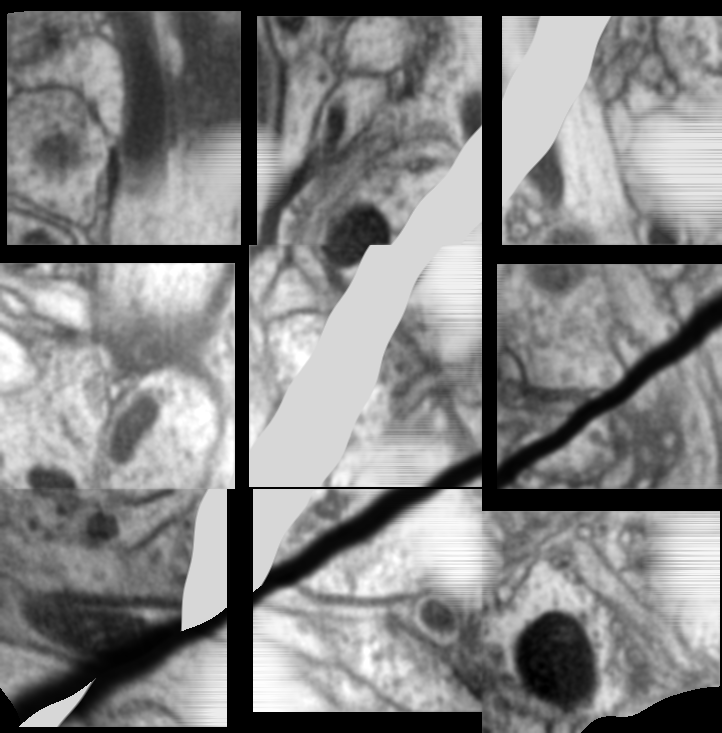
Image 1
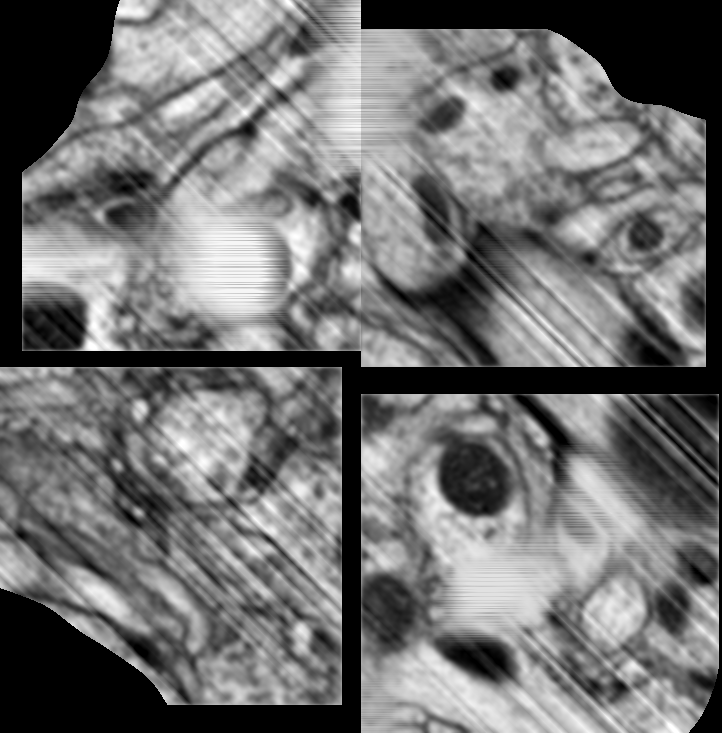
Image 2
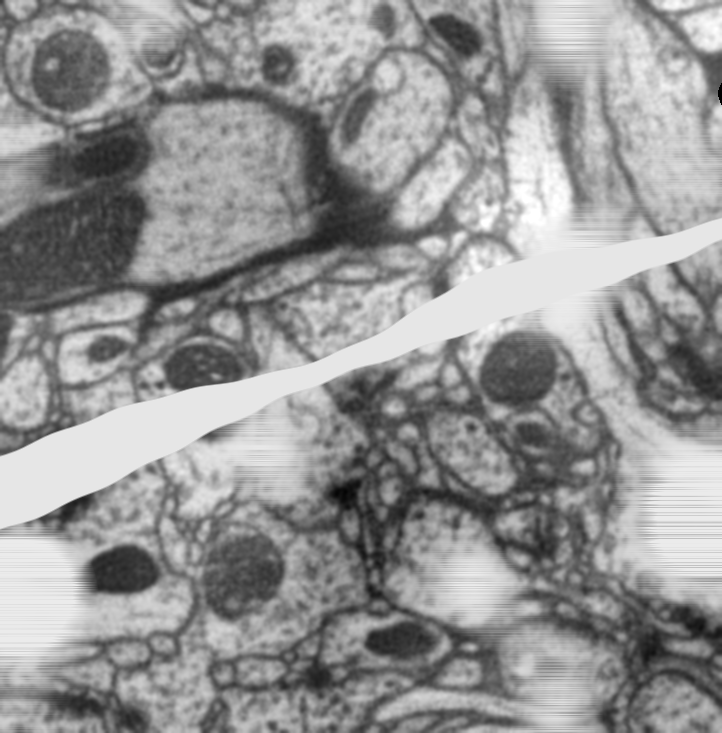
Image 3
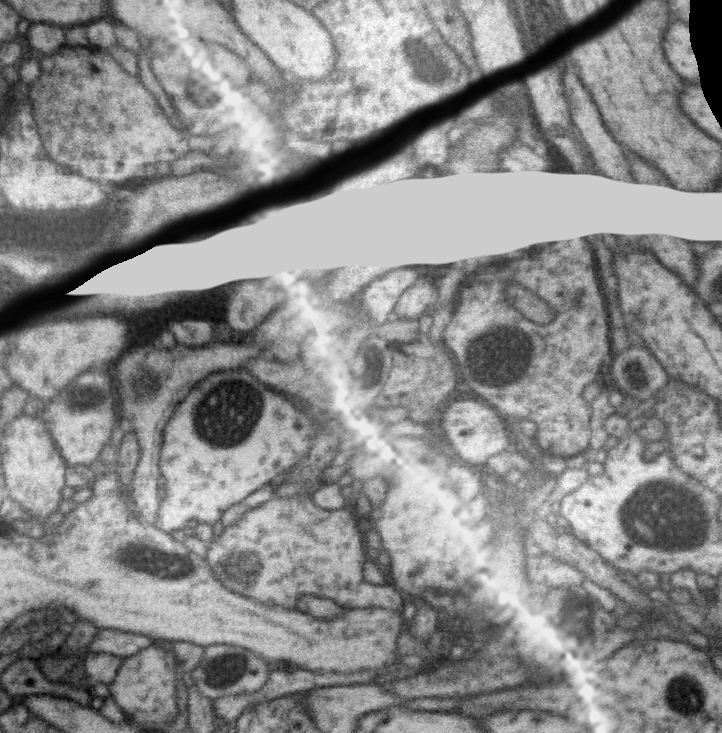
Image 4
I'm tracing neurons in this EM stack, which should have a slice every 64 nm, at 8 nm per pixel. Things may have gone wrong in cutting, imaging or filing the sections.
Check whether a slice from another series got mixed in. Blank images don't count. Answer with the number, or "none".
none

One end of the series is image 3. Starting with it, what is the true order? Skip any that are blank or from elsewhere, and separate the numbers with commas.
3, 2, 1, 4

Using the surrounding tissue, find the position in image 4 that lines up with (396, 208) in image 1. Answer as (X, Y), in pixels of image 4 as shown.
(198, 458)

